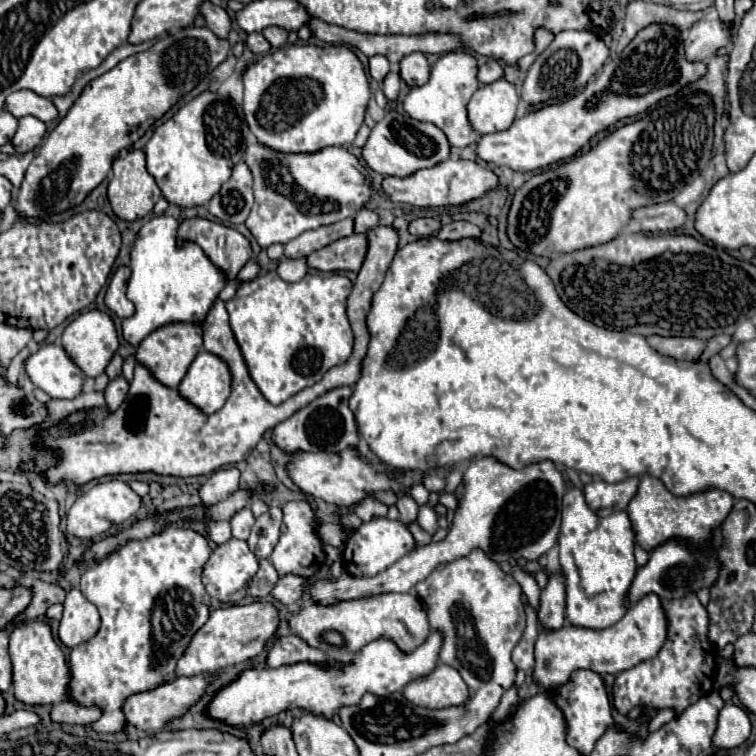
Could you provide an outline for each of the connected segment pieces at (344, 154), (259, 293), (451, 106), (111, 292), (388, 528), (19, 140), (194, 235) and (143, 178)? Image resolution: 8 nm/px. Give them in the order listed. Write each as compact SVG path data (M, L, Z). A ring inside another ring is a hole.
M253 142L245 150L245 164L253 174L255 192L255 204L245 226L257 238L261 248L287 244L307 230L355 216L371 196L369 172L341 146L329 146L317 152L285 154Z
M273 270L257 276L255 280L241 282L237 294L225 302L229 326L247 364L249 376L271 404L285 402L303 388L319 382L329 368L347 362L353 350L353 332L345 314L351 286L351 280L343 274L307 274L303 280L291 284L281 280Z
M447 52L431 68L429 82L421 88L411 88L403 106L411 118L421 120L421 122L431 122L439 130L443 130L443 134L447 136L451 146L465 148L465 146L477 142L477 138L479 138L479 134L475 134L475 130L469 126L467 108L465 108L477 88L479 88L479 82L477 82L475 58L467 52Z
M121 266L109 280L107 294L105 294L105 304L111 312L115 312L119 318L129 318L135 312L133 302L125 296L127 292L127 282L129 282L131 270L127 266Z
M375 518L371 522L365 522L361 528L357 528L349 536L349 540L345 544L345 552L343 552L345 570L353 576L377 574L377 572L389 568L391 564L395 564L405 554L409 554L413 548L415 548L415 540L413 540L411 532L399 520Z
M33 116L19 118L19 126L17 126L15 136L11 138L11 144L13 144L15 152L19 156L23 156L41 144L45 132L47 132L45 124L39 118L33 118Z
M203 218L181 222L177 230L177 246L181 248L185 242L195 242L201 246L209 260L229 280L233 280L237 272L253 258L251 244L241 232Z
M141 150L129 152L123 160L115 160L107 196L115 216L121 220L139 220L153 212L161 190L147 172Z

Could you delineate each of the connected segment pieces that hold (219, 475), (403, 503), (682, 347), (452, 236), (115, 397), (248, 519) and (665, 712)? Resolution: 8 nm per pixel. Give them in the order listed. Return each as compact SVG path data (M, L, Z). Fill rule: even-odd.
M235 466L217 470L209 476L209 480L199 488L199 496L203 504L217 504L225 500L239 488L239 470Z
M403 496L403 498L397 502L397 508L399 508L399 514L401 514L401 522L403 522L405 526L417 524L419 504L417 504L411 496Z
M647 336L645 338L653 350L659 354L677 358L677 360L697 360L701 356L701 350L705 348L705 342L699 338L665 338L665 336Z
M457 220L457 222L449 222L447 226L443 226L437 236L441 240L461 240L461 238L479 238L481 230L465 220Z
M117 376L115 380L111 380L105 388L105 398L107 398L107 408L109 410L117 410L117 406L121 406L121 402L125 400L125 394L129 390L129 382L121 376Z
M249 508L237 512L233 518L231 518L231 526L233 526L233 536L239 538L239 540L247 540L249 538L249 532L251 532L251 526L253 526L255 518L251 514Z
M663 709L657 712L657 714L651 719L648 725L648 733L655 732L663 726L663 724L671 721L675 718L676 713L672 709Z

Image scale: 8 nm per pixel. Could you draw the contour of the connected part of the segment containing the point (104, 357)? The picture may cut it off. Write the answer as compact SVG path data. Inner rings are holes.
M89 310L89 312L77 316L75 320L71 320L67 324L67 328L63 330L61 342L63 342L63 348L69 354L69 358L89 378L95 378L95 376L99 376L99 374L105 372L105 366L109 364L109 360L113 358L113 354L117 352L117 346L119 346L119 338L117 338L117 332L115 332L115 324L101 310Z

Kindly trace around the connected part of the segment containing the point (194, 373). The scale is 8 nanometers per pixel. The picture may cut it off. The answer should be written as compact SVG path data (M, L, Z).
M201 350L179 384L179 394L203 414L217 412L231 392L227 364L211 352Z

